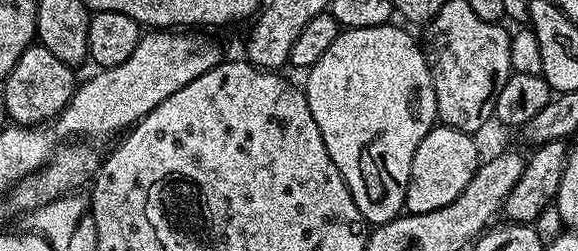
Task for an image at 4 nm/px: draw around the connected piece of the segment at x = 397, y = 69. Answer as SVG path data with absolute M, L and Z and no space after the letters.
M394 25L355 30L343 29L328 48L328 52L324 52L324 56L320 56L320 60L316 60L316 64L310 67L304 83L308 108L312 112L312 120L316 120L316 128L320 128L320 136L324 136L324 148L328 148L328 156L332 156L332 164L336 164L340 176L344 176L344 184L348 184L348 192L352 192L352 200L356 200L356 208L360 208L363 219L371 227L382 226L403 213L408 192L408 176L412 172L412 156L416 156L416 148L420 148L420 140L424 140L424 136L428 136L428 132L438 122L436 88L432 84L432 76L426 63L426 51L420 45L419 39L417 42L408 31Z

